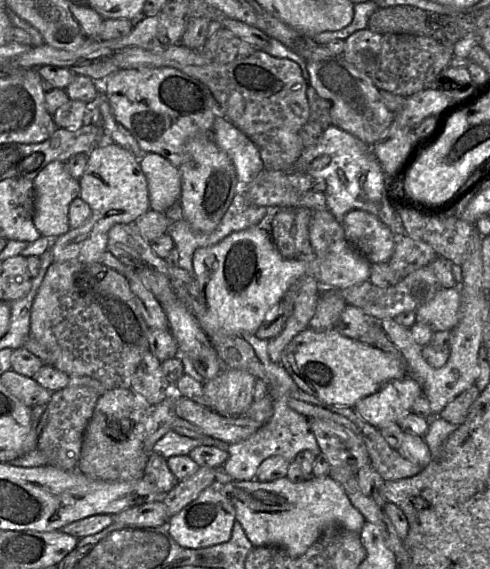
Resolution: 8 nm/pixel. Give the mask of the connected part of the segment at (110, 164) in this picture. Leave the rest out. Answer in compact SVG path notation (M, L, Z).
M111 142L103 147L92 149L87 155L84 172L79 179L79 197L91 208L91 216L80 227L69 229L58 236L51 246L53 261L79 261L83 263L101 263L102 256L107 252L109 230L116 224L135 224L136 220L150 210L150 200L146 177L139 160L127 149Z

